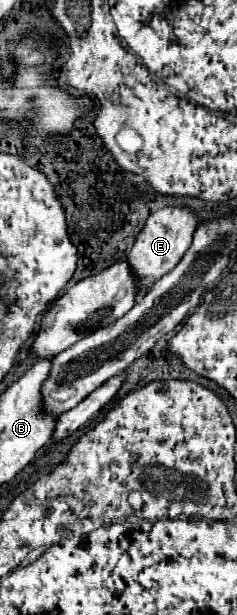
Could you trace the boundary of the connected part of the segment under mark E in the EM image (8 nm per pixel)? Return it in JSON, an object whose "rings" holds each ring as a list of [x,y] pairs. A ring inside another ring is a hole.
{"rings":[[[187,205],[163,207],[149,215],[149,219],[145,221],[145,227],[141,229],[141,233],[135,239],[133,249],[127,255],[127,261],[131,263],[131,269],[135,271],[139,279],[141,291],[147,291],[159,277],[163,277],[163,273],[171,271],[173,265],[179,263],[179,259],[191,245],[191,235],[197,229],[197,223],[199,223],[197,211]]]}

